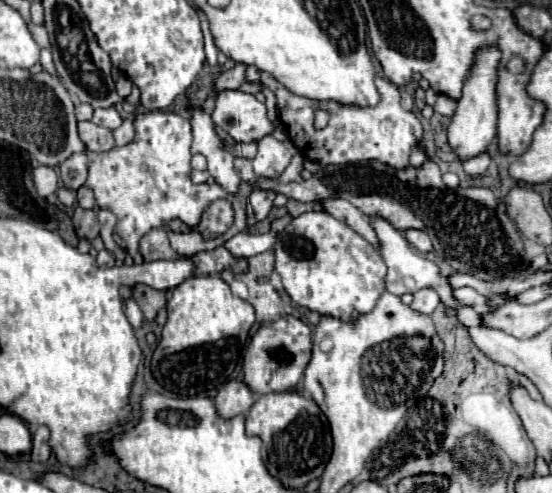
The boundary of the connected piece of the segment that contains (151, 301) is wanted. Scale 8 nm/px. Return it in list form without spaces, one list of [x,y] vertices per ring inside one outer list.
[[[136,285],[134,287],[134,299],[140,305],[146,319],[156,319],[158,311],[166,305],[164,291],[156,291],[148,285]]]

